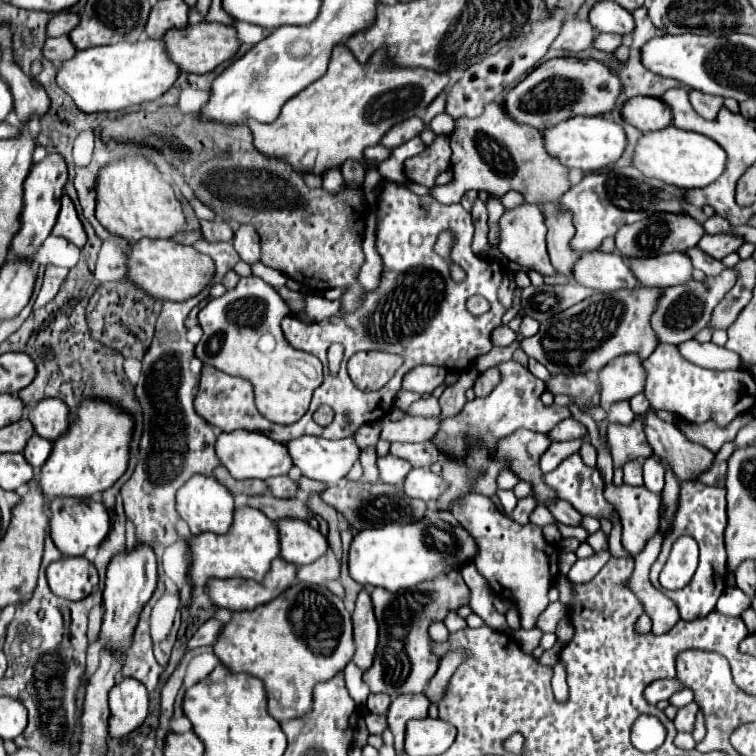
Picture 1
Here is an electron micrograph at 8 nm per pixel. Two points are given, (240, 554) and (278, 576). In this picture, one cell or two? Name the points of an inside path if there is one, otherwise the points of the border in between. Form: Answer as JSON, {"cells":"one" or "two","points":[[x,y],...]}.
{"cells":"two","points":[[203,588],[206,582],[212,578],[241,578],[262,581],[271,570],[274,560],[280,556]]}

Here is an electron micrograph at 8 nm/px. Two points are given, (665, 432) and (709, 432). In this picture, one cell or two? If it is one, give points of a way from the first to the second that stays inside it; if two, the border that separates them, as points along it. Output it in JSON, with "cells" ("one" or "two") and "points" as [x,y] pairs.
{"cells":"two","points":[[676,424],[689,441],[703,445],[703,447],[706,447],[714,454]]}

